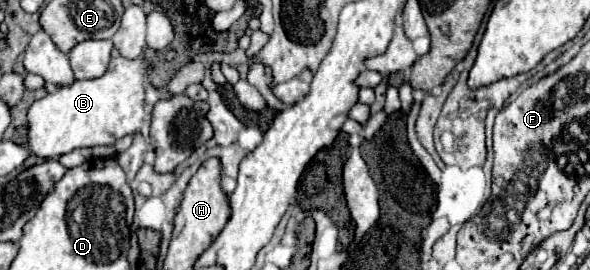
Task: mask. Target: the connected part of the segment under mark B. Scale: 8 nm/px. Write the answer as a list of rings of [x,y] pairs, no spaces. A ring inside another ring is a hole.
[[[115,57],[109,63],[105,75],[89,81],[73,81],[69,87],[59,87],[55,93],[47,93],[45,97],[31,103],[27,111],[27,147],[35,157],[41,159],[57,159],[65,153],[71,153],[79,147],[95,147],[95,145],[113,145],[117,139],[143,131],[149,117],[143,109],[145,103],[145,71],[147,63],[143,57],[131,61],[125,57]]]

